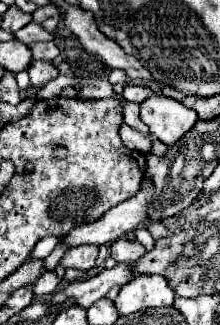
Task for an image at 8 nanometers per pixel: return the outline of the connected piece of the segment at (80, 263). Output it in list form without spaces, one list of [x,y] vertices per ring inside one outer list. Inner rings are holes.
[[[97,245],[73,247],[63,255],[61,265],[63,267],[75,267],[75,269],[81,269],[81,271],[89,271],[89,269],[93,269],[93,265],[97,261],[97,253],[99,253]]]

